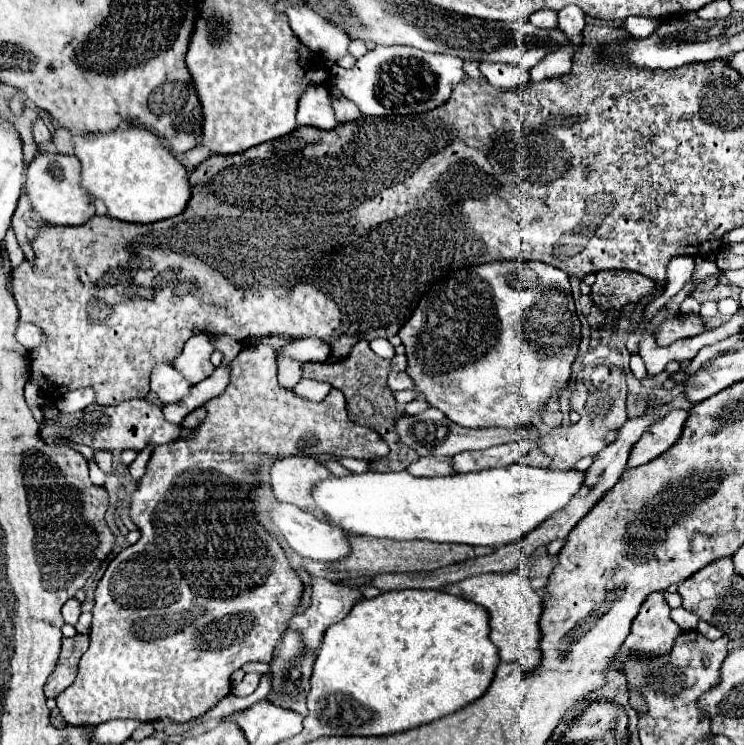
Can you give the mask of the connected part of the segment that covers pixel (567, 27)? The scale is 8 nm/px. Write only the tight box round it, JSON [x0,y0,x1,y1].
[559,5,585,37]

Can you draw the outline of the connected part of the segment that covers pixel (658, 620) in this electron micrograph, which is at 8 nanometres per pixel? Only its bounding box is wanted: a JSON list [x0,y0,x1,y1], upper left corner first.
[611,593,681,673]

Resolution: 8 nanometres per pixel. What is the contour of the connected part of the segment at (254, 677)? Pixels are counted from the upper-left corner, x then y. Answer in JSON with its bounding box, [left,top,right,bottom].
[233,673,261,697]

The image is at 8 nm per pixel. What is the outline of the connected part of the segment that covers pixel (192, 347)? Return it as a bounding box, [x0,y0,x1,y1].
[173,333,215,385]

